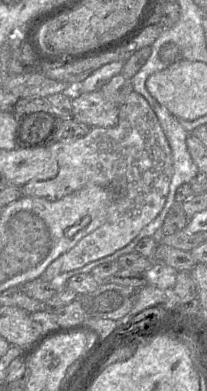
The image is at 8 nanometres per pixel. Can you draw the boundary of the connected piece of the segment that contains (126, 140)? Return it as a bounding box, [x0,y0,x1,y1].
[21,91,173,282]

